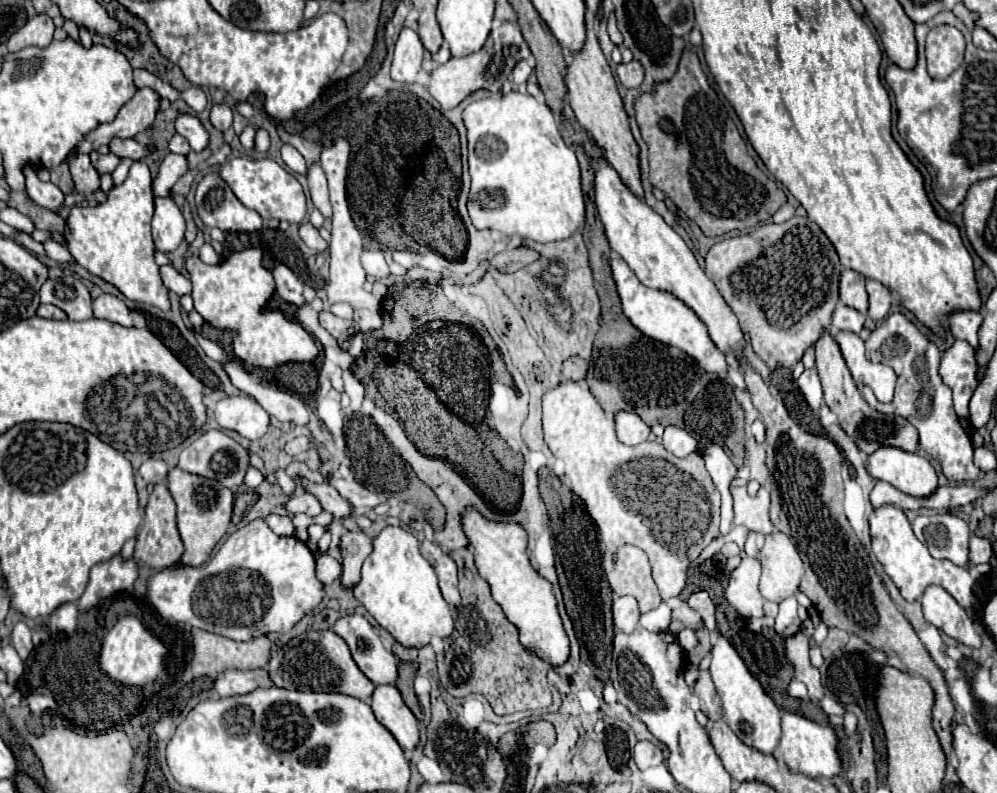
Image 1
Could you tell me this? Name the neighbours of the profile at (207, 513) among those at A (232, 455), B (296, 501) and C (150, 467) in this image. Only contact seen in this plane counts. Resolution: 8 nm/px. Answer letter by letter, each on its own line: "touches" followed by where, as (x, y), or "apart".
A: touches (206, 477)
B: apart
C: touches (167, 475)

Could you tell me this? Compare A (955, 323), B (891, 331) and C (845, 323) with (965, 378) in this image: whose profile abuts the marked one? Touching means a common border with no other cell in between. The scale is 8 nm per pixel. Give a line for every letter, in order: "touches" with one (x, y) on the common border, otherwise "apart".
A: touches (965, 341)
B: touches (946, 385)
C: apart

